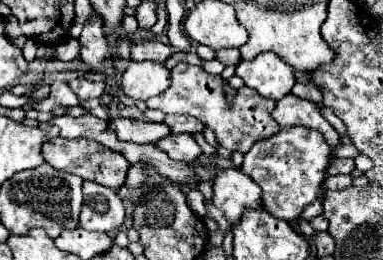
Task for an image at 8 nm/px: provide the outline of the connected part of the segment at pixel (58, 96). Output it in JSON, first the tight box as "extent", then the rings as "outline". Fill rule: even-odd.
{"extent":[33,81,80,112],"outline":[[[55,81],[50,86],[50,95],[33,109],[42,112],[52,111],[57,105],[73,107],[80,105],[77,95],[69,88],[65,81]]]}

